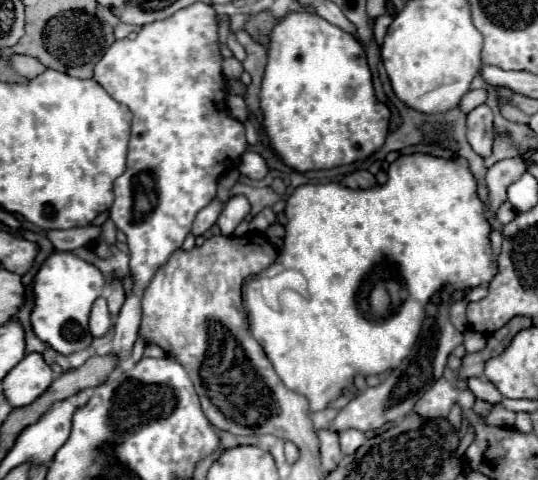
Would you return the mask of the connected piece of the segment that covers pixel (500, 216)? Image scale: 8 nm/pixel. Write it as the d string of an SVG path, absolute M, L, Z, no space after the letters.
M505 201L501 207L499 207L499 211L497 211L497 221L501 221L503 225L507 225L507 223L511 223L511 219L515 219L515 207L509 203L509 201Z

